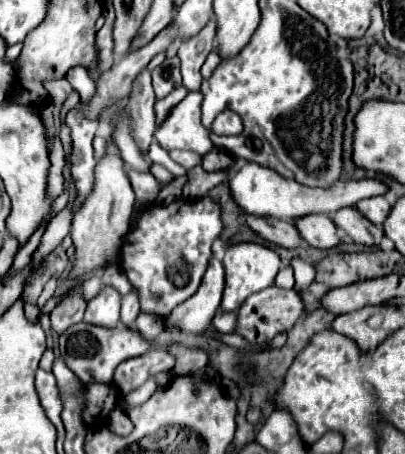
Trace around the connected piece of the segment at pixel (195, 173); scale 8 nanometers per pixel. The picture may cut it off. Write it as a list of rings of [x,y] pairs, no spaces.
[[[196,166],[188,172],[188,182],[184,184],[184,198],[204,198],[214,186],[224,182],[232,174],[230,168],[218,172],[206,172],[202,166]]]

